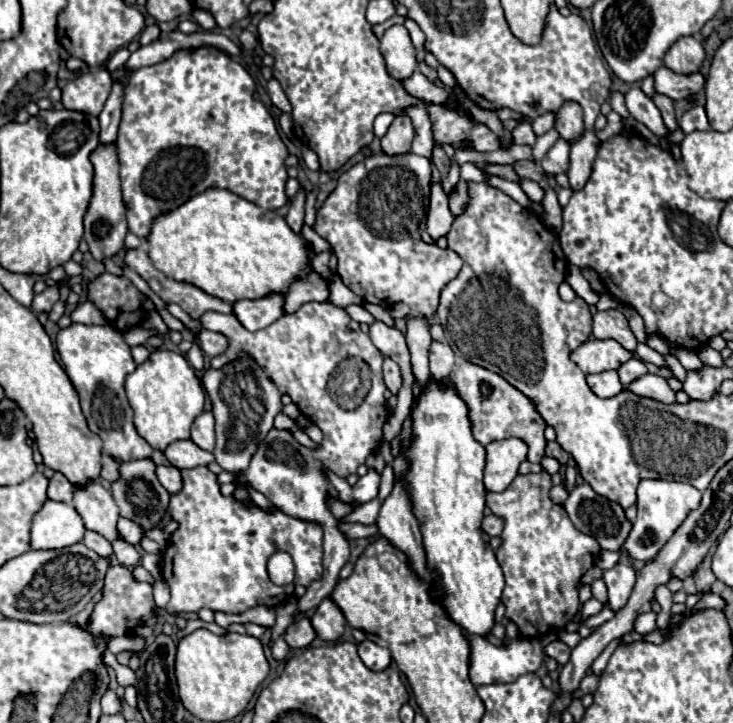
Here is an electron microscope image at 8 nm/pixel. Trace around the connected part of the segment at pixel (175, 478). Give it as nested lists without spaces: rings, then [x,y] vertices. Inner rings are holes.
[[[159,466],[157,468],[157,478],[161,480],[163,488],[169,494],[177,494],[183,488],[183,478],[181,478],[181,470],[175,466]]]

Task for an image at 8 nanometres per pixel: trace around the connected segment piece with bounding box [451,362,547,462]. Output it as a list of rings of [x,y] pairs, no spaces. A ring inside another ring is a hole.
[[[471,362],[461,364],[451,374],[451,382],[455,384],[457,392],[461,392],[461,396],[465,396],[465,402],[469,404],[469,418],[473,420],[473,436],[477,442],[487,446],[493,440],[517,436],[517,438],[525,440],[529,446],[527,460],[541,462],[541,458],[545,456],[545,444],[547,444],[547,440],[543,436],[547,424],[529,396],[519,392],[515,386],[511,386],[499,374],[489,372],[489,370],[477,366],[477,364],[471,364]]]

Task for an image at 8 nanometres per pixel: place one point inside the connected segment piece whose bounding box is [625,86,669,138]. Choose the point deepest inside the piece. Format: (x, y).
(640, 107)

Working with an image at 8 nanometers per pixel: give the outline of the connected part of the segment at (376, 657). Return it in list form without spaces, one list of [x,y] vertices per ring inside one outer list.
[[[363,640],[359,642],[359,656],[363,660],[363,664],[369,668],[369,670],[385,670],[389,664],[391,664],[391,654],[387,648],[381,648],[379,644],[371,642],[371,640]]]

